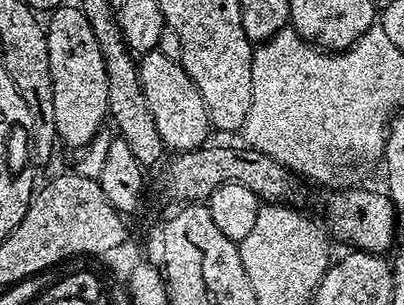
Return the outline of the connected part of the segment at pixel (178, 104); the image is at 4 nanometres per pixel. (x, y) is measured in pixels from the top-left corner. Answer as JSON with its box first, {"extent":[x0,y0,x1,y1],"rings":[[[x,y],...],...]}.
{"extent":[138,48,213,151],"rings":[[[157,48],[143,54],[138,64],[142,95],[146,95],[146,107],[150,107],[150,115],[154,115],[154,127],[158,127],[162,143],[172,151],[201,148],[213,128],[206,111],[206,103],[202,101],[202,91],[198,91],[194,79],[186,75],[178,61],[166,59],[166,55],[162,55]]]}

